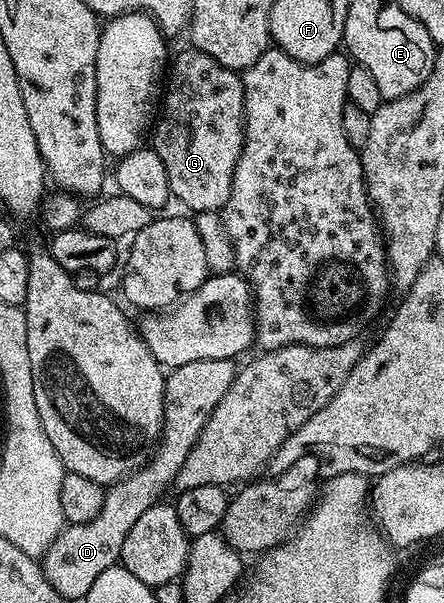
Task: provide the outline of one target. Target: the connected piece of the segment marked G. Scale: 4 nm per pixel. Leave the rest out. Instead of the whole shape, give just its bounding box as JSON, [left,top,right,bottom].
[151,48,245,212]

